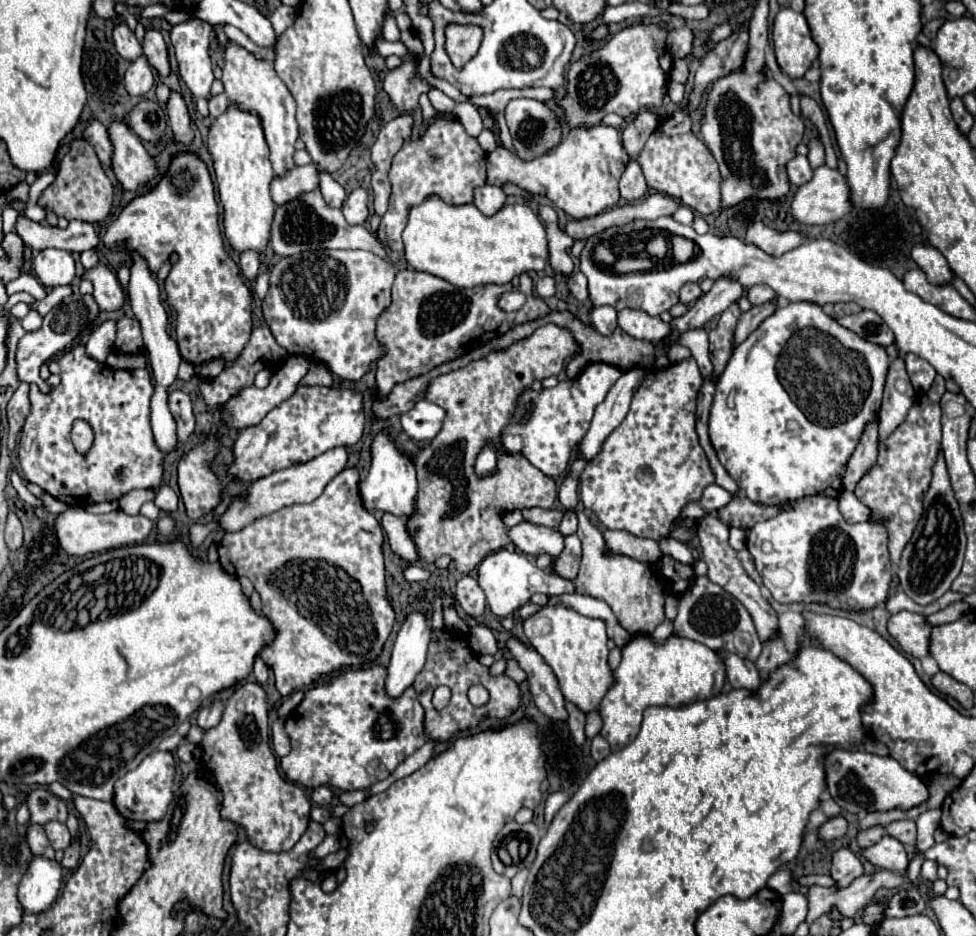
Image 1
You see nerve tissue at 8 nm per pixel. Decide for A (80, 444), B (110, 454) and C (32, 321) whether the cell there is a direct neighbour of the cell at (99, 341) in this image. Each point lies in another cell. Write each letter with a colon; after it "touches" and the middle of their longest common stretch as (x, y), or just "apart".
A: apart
B: touches (90, 355)
C: apart

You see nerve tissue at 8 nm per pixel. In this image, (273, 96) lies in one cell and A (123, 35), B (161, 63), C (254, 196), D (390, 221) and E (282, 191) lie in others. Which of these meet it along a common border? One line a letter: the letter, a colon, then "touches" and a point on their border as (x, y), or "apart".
A: apart
B: apart
C: touches (260, 126)
D: apart
E: touches (286, 173)

